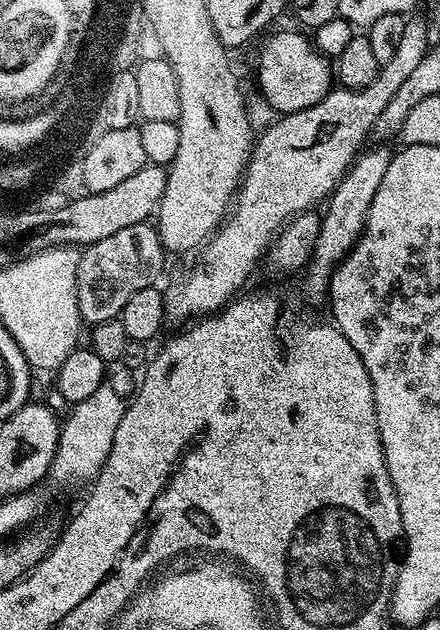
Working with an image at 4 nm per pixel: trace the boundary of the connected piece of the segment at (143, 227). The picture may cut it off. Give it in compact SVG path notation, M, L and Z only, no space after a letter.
M143 222L130 224L130 228L122 228L114 232L114 236L106 236L106 240L98 240L98 244L83 247L76 273L76 295L78 296L78 312L85 323L111 322L119 319L122 308L134 292L142 292L142 288L153 285L164 266L166 251L160 242L155 225Z

